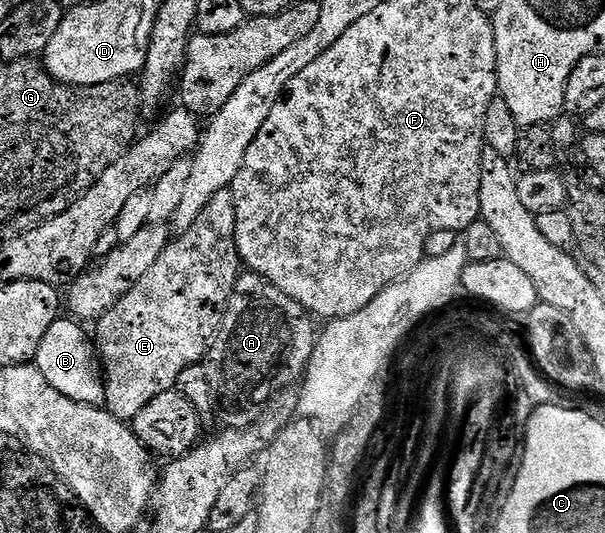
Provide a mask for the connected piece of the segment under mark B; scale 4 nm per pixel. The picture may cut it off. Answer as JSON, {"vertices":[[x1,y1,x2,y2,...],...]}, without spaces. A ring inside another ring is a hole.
{"vertices":[[59,318,48,328,41,340,41,346,34,359,35,367,46,378,54,390,64,394,69,400,84,405,101,408,105,405,105,390,102,367,93,341,84,332,79,321,72,318]]}

